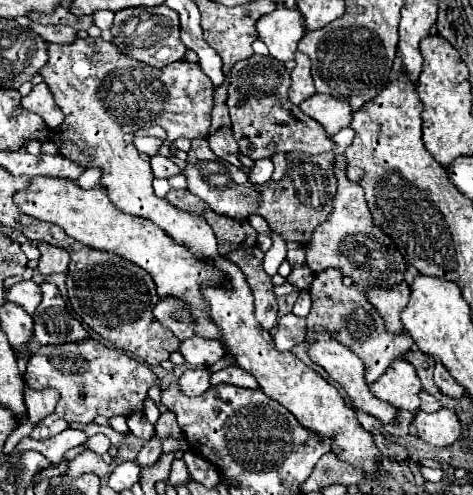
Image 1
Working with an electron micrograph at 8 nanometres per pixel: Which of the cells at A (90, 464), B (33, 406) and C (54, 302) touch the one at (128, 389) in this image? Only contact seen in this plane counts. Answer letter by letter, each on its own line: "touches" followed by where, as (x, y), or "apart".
A: apart
B: touches (47, 388)
C: touches (62, 343)

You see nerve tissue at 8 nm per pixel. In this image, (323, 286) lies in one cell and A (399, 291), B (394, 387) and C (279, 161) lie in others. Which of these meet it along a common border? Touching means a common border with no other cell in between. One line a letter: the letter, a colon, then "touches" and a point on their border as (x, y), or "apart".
A: touches (381, 317)
B: touches (385, 370)
C: apart

